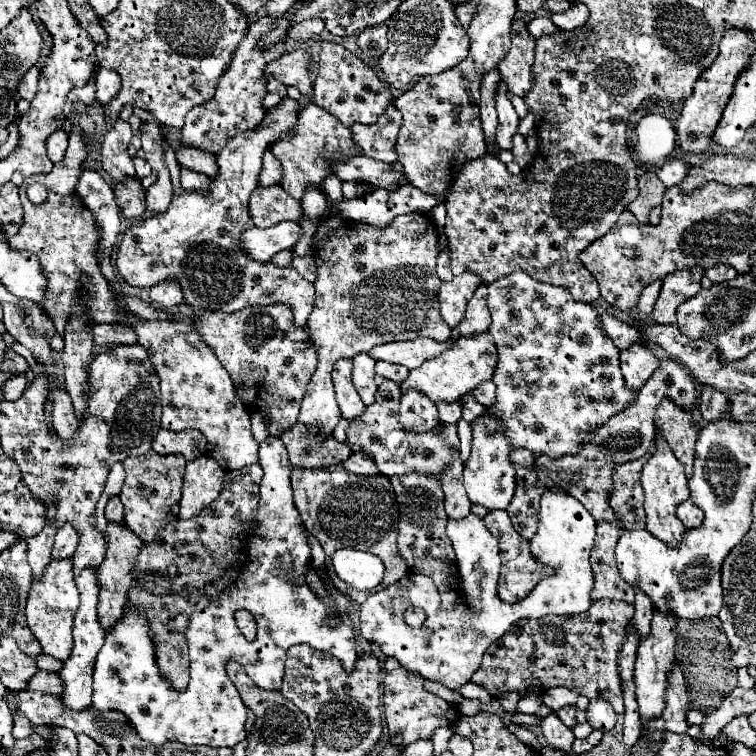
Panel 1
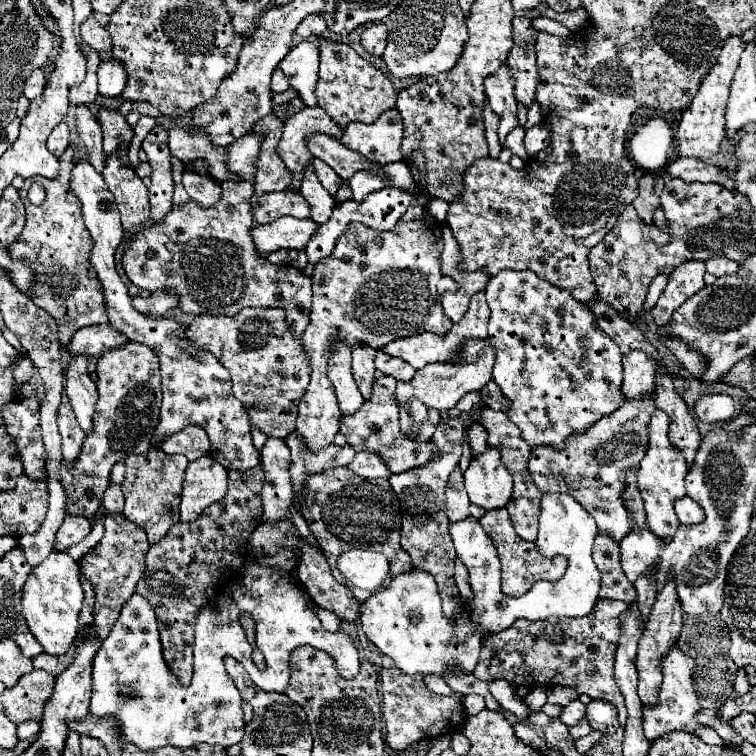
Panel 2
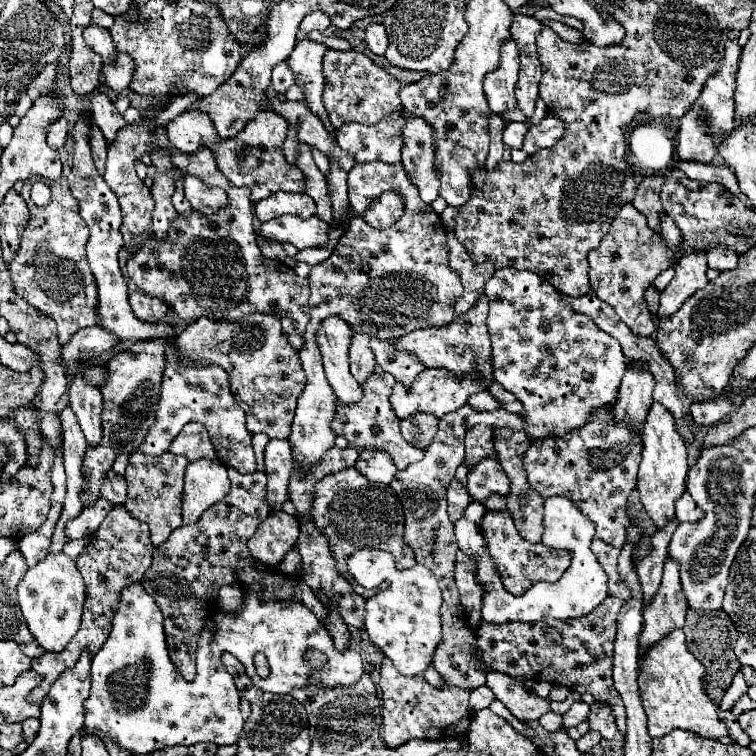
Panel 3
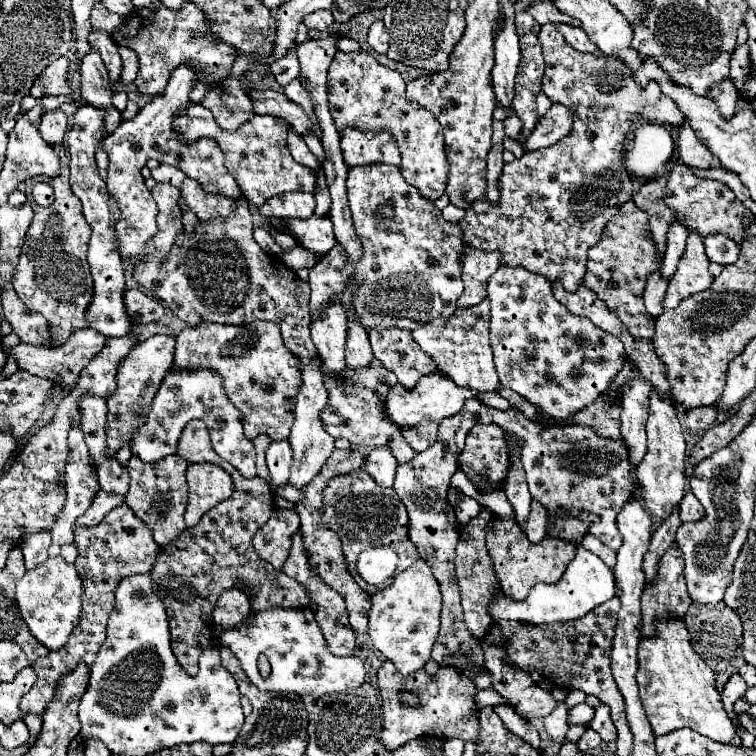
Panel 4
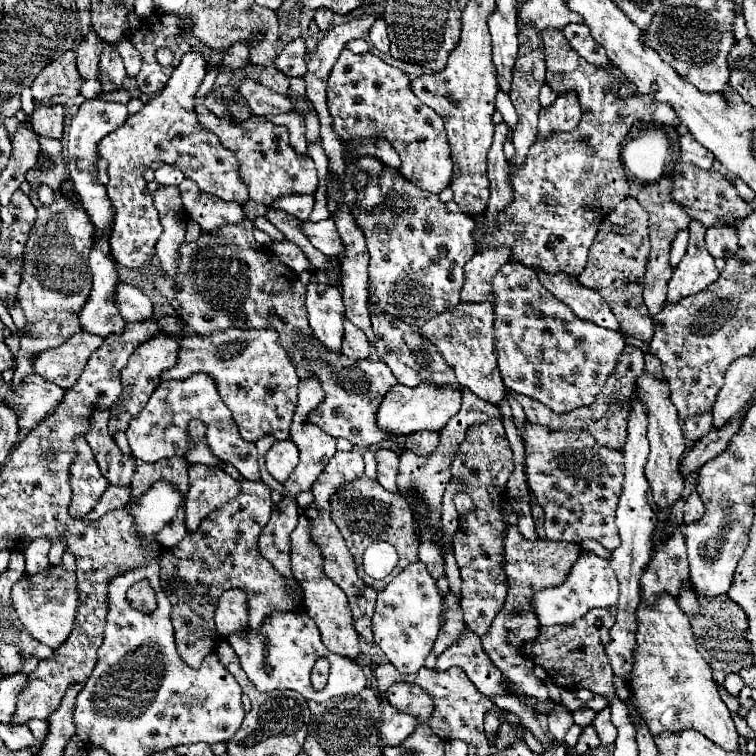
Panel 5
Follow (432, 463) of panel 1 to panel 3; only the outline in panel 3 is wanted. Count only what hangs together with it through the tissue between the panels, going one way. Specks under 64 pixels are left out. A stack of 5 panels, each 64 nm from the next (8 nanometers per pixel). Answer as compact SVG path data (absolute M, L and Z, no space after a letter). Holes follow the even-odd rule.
M374 372L372 376L368 376L366 382L362 384L360 402L356 402L354 406L346 406L340 400L336 400L336 412L334 412L334 420L332 420L330 428L334 430L336 436L344 436L354 448L376 448L376 450L388 452L392 456L396 468L404 470L412 462L422 460L424 452L410 446L400 434L400 420L394 418L394 412L390 410L390 402L388 402L394 382L396 382L394 376L388 372ZM454 480L454 486L450 486L446 500L448 500L448 506L452 506L452 512L448 512L448 514L450 514L450 520L452 520L452 522L460 520L464 508L466 508L468 502L470 502L470 496L466 494L464 486Z

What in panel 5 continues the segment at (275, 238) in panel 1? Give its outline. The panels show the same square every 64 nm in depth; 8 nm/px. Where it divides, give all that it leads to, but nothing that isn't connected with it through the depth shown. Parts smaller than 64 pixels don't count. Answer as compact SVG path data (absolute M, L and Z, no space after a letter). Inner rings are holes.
M332 218L310 224L310 222L302 222L302 230L304 234L310 238L310 242L326 256L334 256L338 260L346 258L346 246L338 234L338 228L334 224Z

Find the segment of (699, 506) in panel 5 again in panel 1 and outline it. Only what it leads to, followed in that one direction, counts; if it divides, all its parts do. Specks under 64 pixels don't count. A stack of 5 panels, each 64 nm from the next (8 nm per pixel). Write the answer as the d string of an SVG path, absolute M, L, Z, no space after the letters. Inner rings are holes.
M692 500L680 502L678 508L676 508L676 514L678 514L678 518L682 520L682 524L686 528L698 528L704 520L704 512Z

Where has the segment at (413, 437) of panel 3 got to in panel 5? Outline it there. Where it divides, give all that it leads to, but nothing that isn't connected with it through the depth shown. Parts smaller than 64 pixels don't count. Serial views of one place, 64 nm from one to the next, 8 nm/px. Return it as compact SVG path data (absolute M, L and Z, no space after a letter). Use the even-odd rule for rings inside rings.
M418 432L406 436L406 448L418 456L430 456L440 442L438 432Z

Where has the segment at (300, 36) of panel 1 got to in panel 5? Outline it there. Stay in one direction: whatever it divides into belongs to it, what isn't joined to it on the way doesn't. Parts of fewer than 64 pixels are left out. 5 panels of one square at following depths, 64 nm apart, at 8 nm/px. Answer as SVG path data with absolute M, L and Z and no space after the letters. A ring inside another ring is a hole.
M320 8L316 14L314 14L314 22L318 24L320 30L328 30L332 26L332 20L334 20L334 12L328 10L328 8Z

